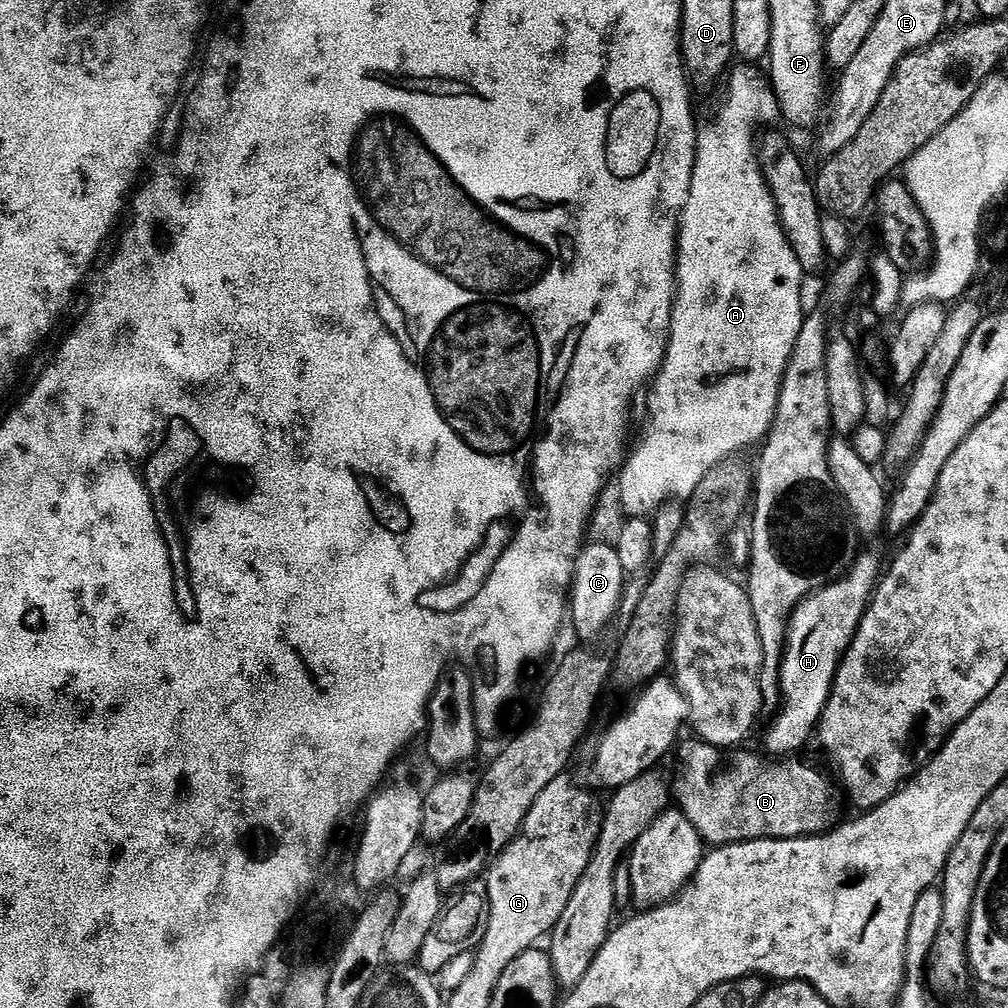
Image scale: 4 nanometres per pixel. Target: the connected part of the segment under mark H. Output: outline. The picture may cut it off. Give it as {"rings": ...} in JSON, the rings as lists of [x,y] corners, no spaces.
{"rings":[[[861,551],[843,578],[833,579],[816,589],[794,610],[788,623],[788,639],[784,645],[784,661],[780,663],[780,705],[768,733],[763,751],[772,758],[788,758],[808,739],[813,739],[820,715],[828,704],[836,671],[844,660],[854,634],[864,617],[868,603],[882,579],[882,564],[876,552]]]}

